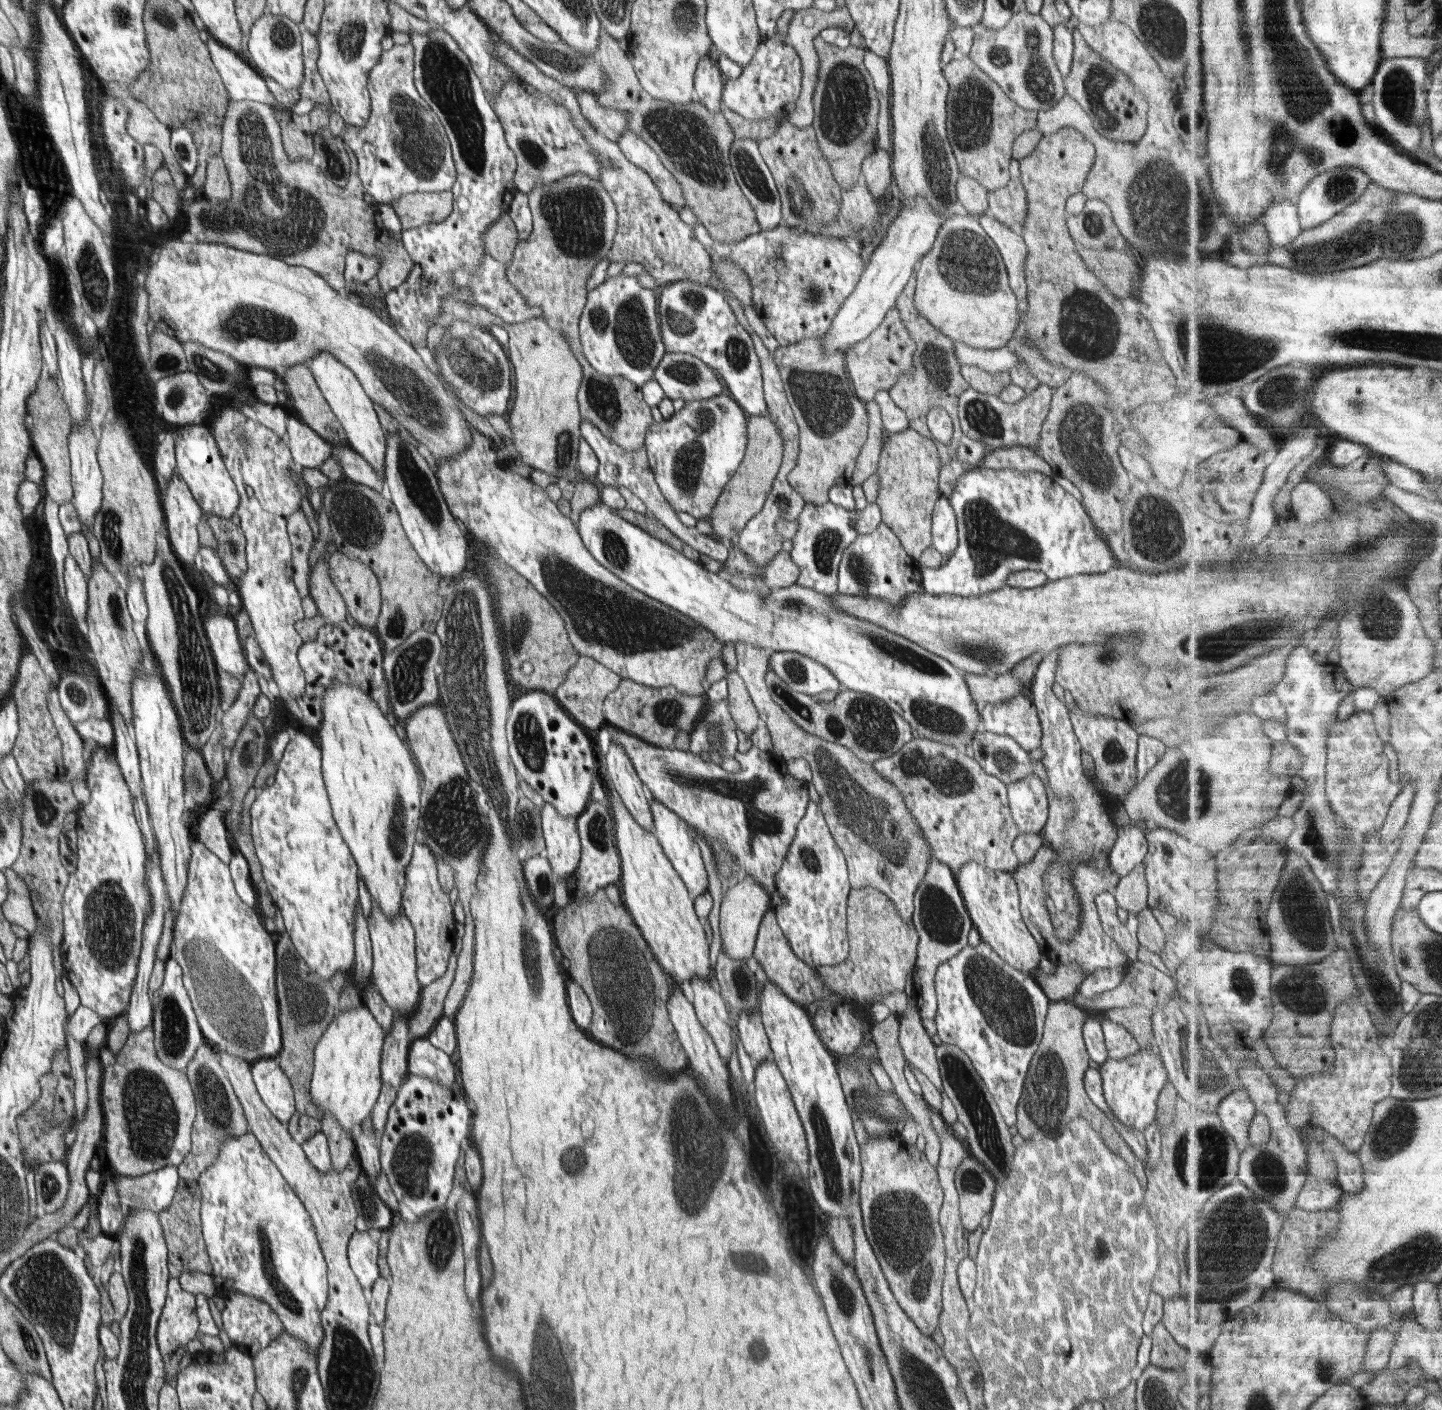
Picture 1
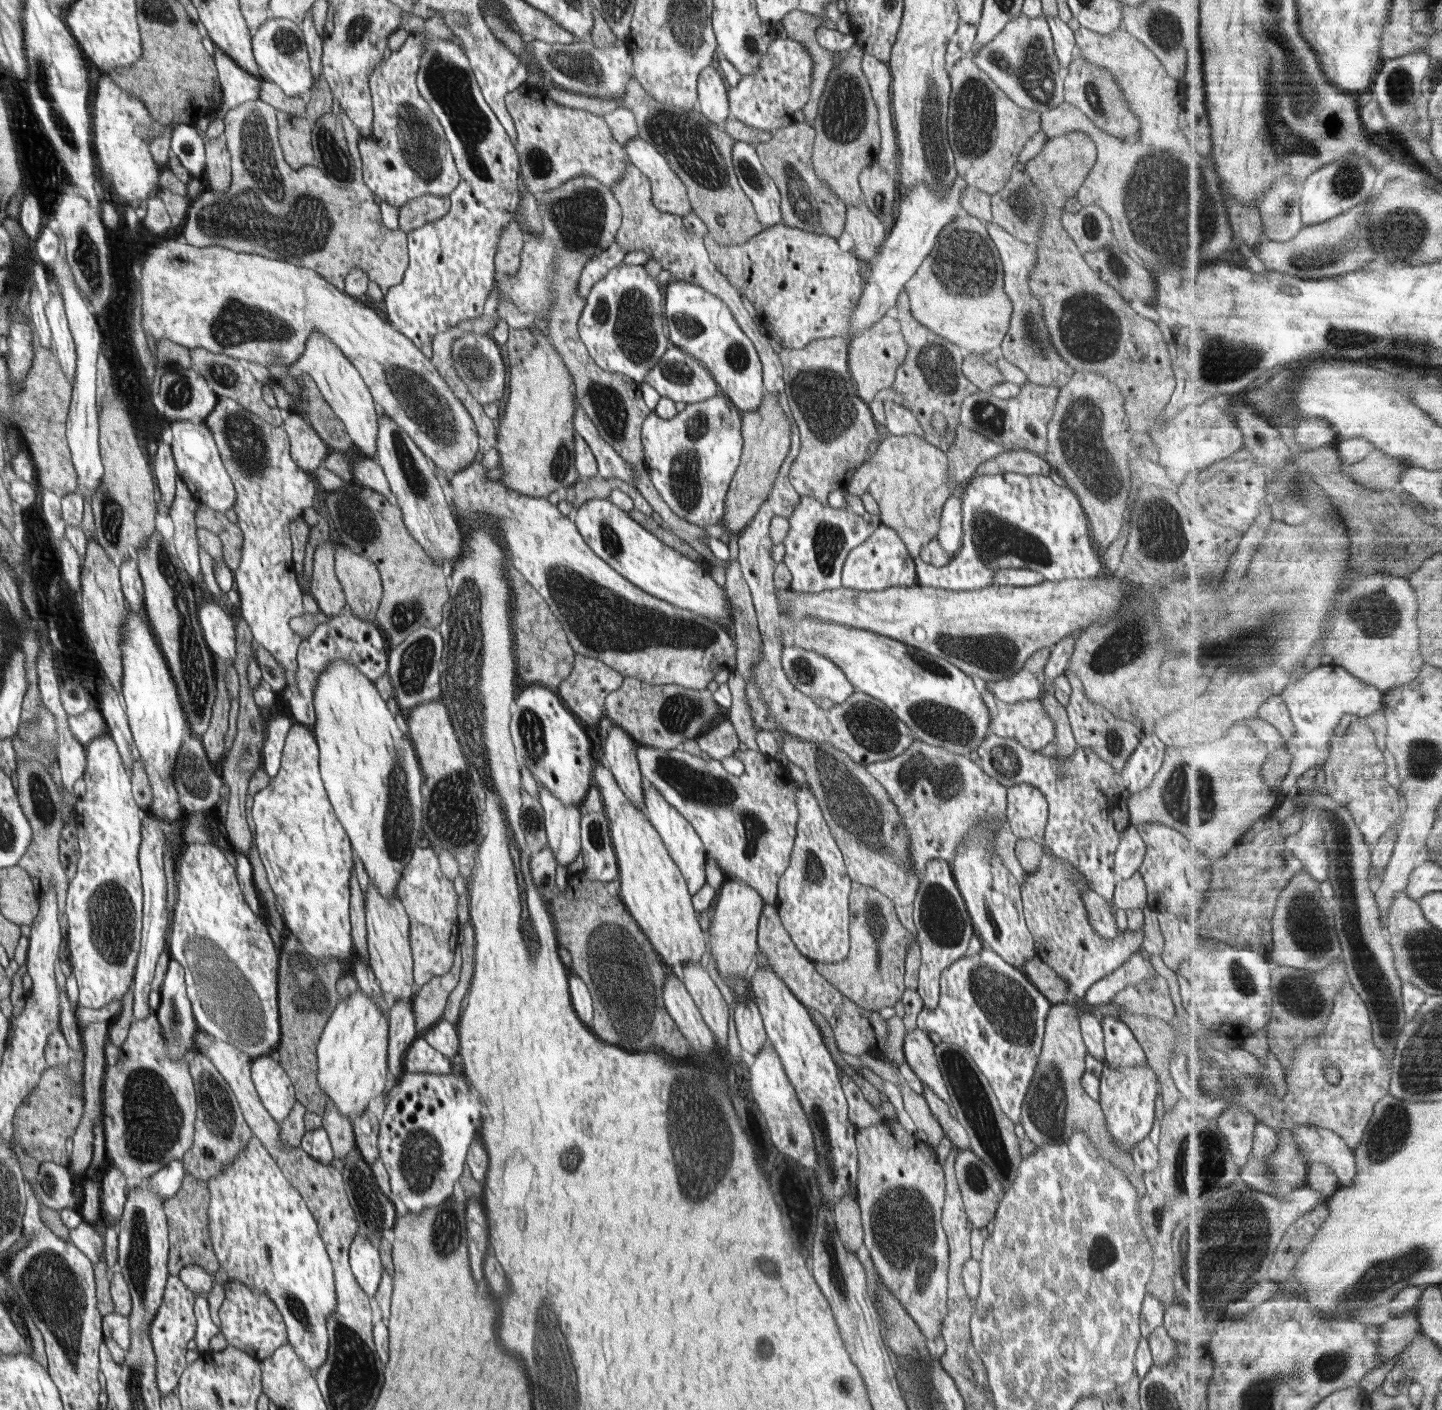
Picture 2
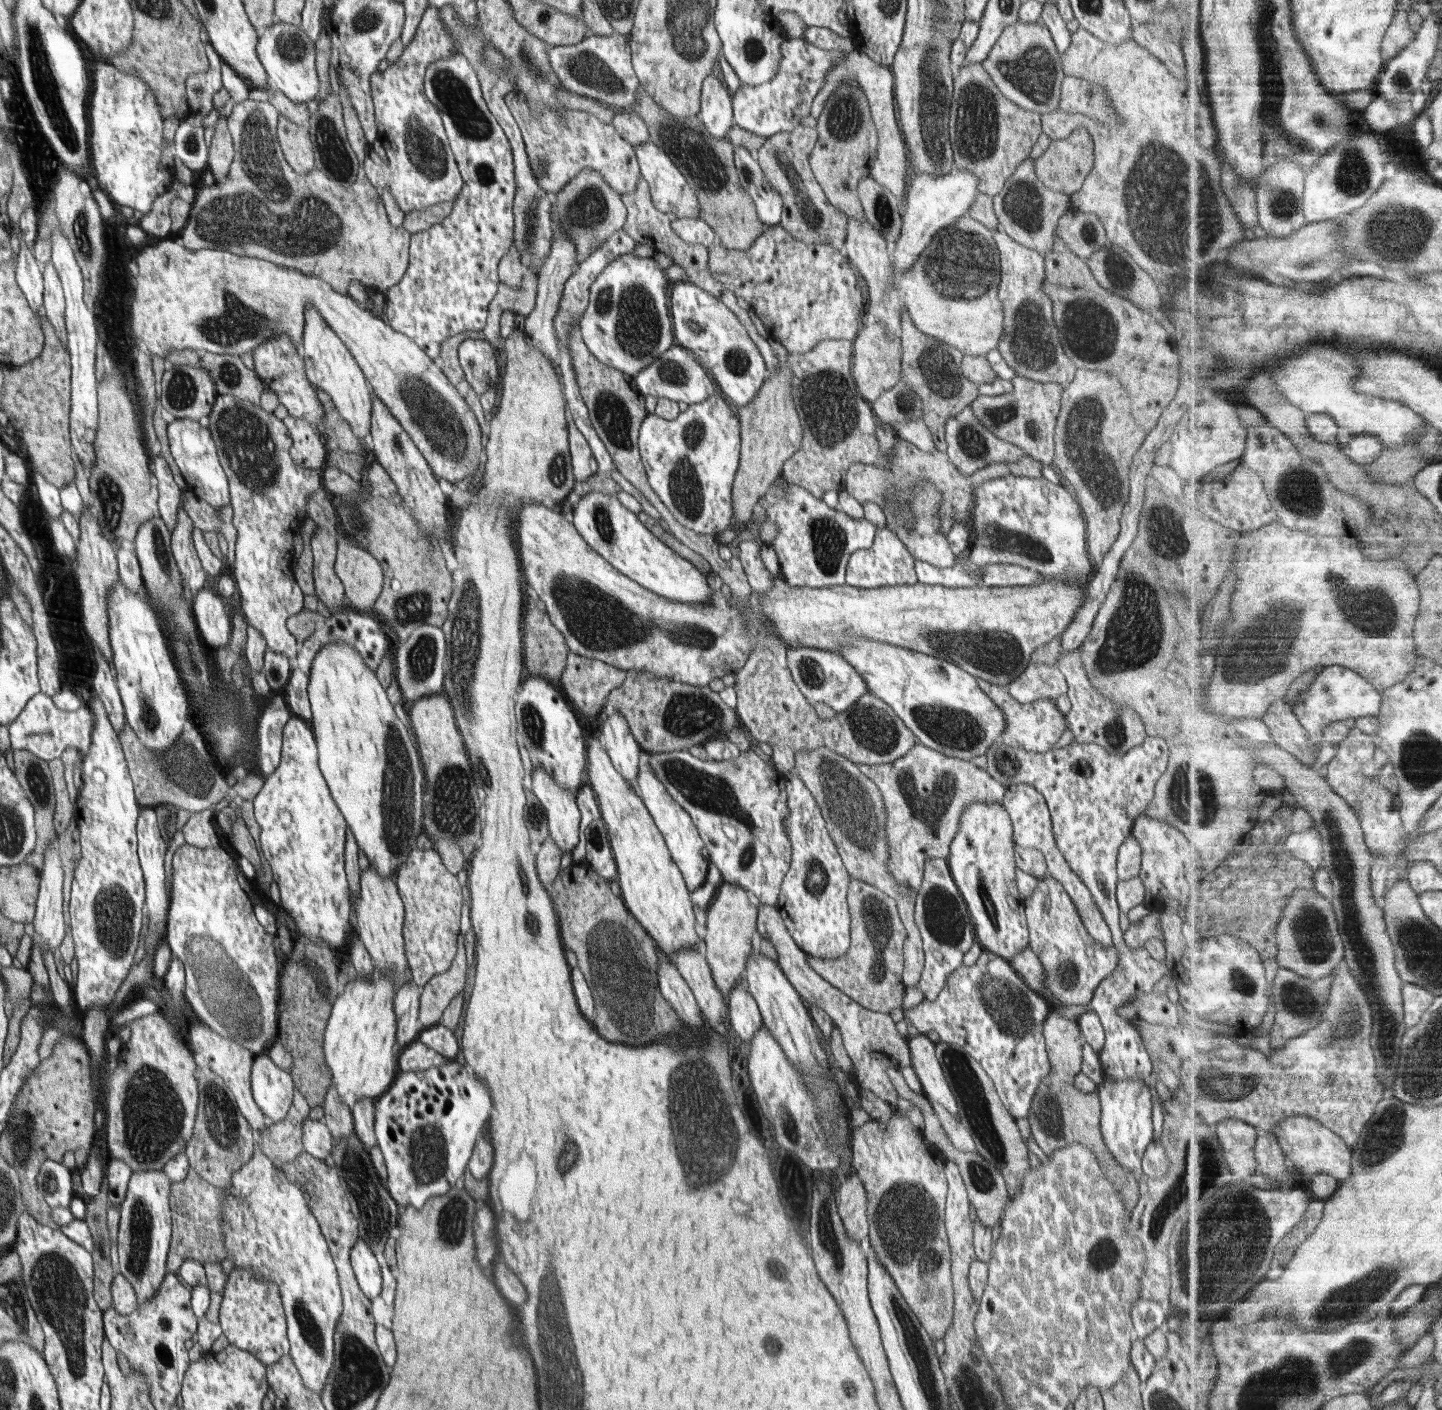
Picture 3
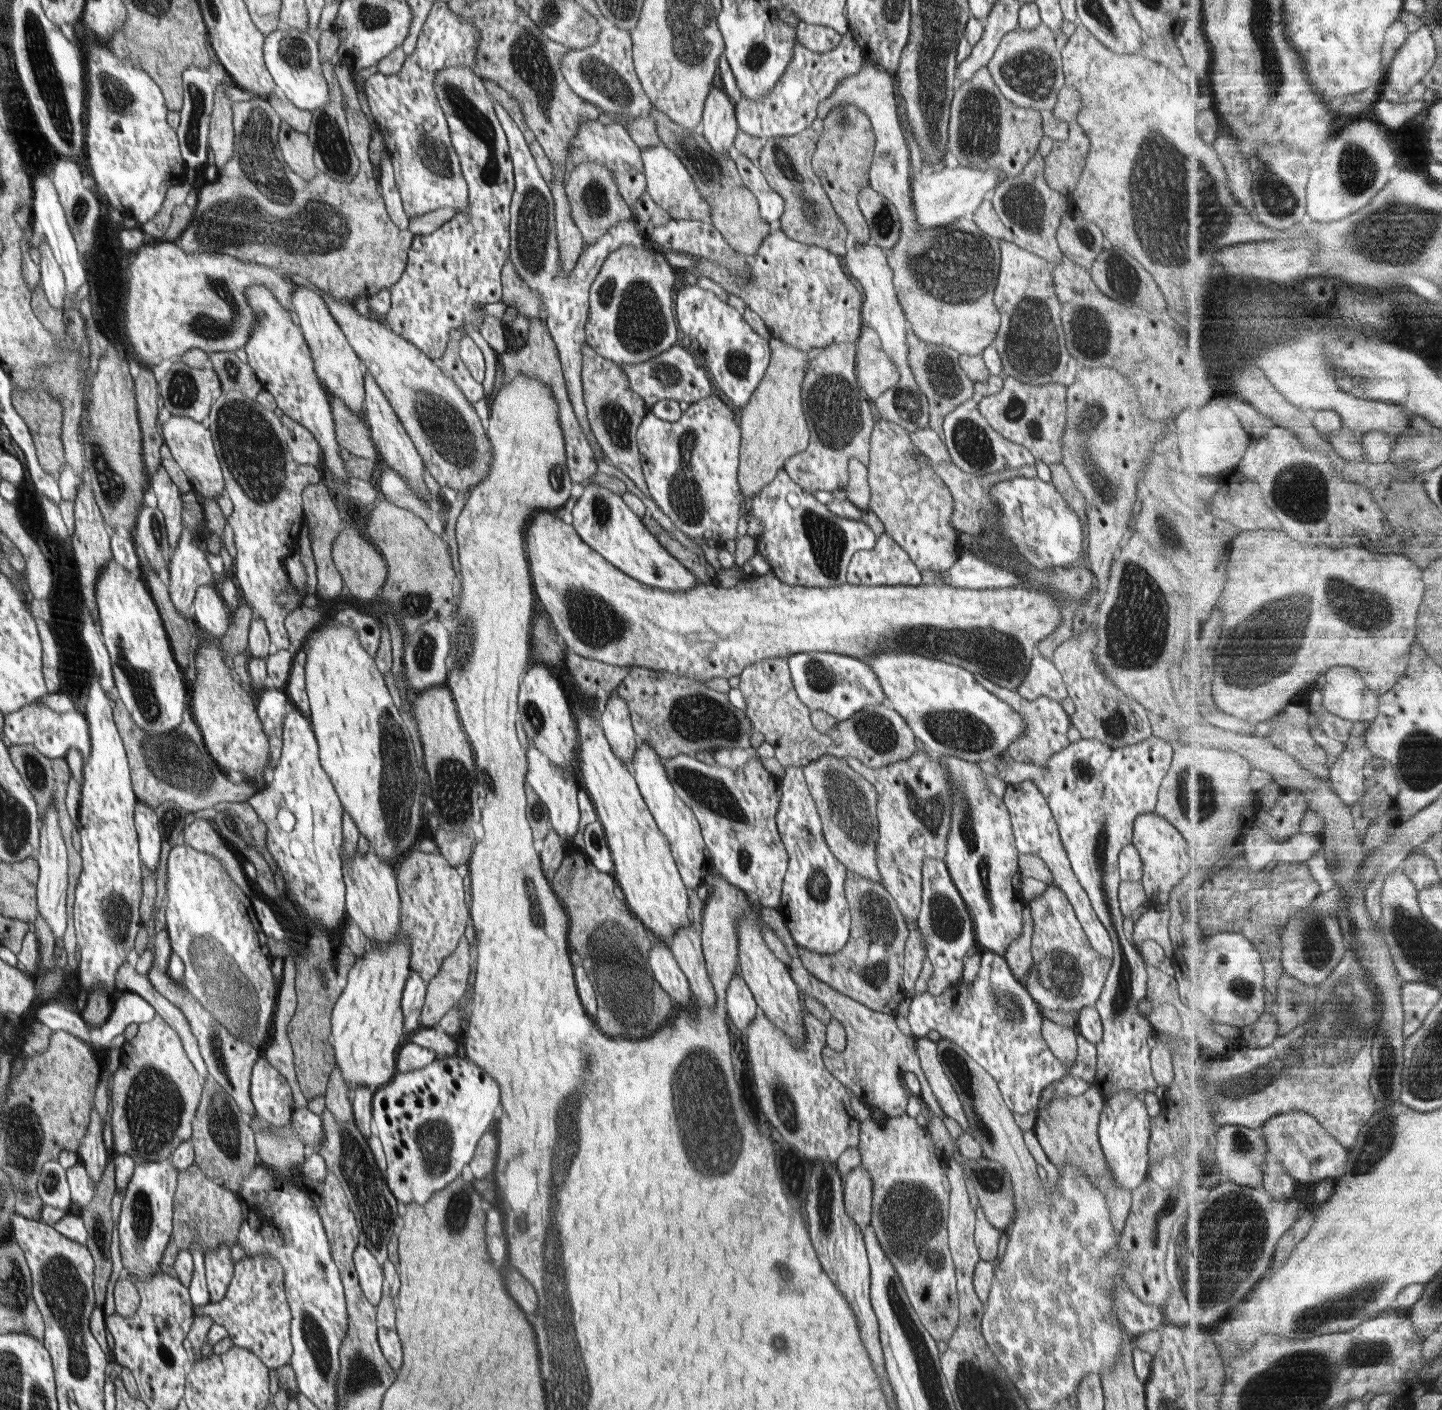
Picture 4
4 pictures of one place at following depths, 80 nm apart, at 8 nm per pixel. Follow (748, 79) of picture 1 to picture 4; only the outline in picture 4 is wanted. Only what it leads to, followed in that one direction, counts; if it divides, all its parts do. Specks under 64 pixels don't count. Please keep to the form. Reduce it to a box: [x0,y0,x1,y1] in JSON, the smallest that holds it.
[735,32,865,139]

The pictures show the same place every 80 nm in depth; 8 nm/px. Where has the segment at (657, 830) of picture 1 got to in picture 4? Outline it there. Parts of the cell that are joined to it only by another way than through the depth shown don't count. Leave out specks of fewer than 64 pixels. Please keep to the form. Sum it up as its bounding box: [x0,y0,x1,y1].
[628,742,712,891]

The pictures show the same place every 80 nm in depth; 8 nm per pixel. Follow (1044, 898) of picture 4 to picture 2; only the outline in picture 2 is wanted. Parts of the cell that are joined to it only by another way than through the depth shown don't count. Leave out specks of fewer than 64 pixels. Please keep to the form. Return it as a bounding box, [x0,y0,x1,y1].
[1020,851,1133,1004]

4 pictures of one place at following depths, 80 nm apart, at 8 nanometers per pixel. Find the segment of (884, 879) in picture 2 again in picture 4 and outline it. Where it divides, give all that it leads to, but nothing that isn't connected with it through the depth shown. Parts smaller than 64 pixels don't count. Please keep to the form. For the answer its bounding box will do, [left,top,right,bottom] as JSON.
[802,754,927,998]

